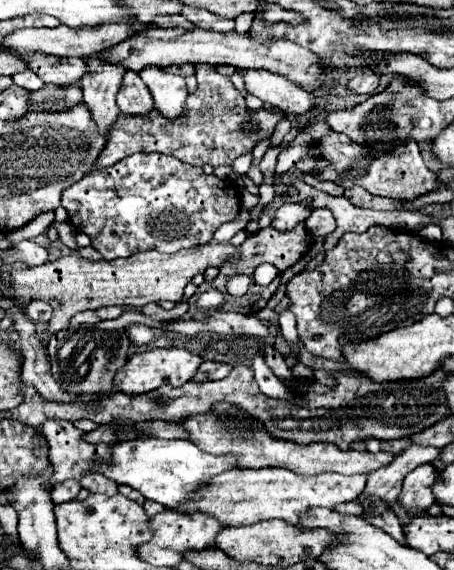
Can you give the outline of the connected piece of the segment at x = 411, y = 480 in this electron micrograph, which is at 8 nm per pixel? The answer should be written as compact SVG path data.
M420 464L406 478L400 492L400 504L412 512L424 512L434 504L432 484L436 482L436 470L432 464Z

